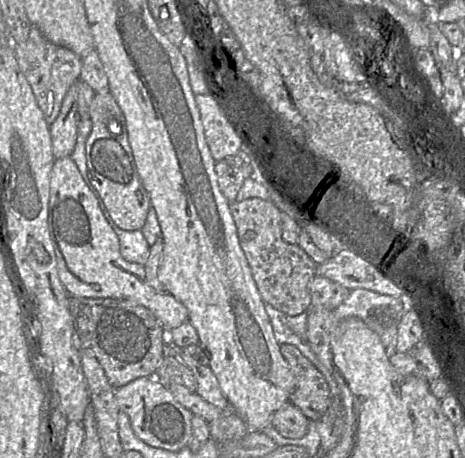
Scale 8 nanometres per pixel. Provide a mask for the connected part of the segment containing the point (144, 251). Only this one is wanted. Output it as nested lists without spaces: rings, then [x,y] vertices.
[[[103,205],[101,208],[110,226],[119,238],[120,253],[122,257],[129,262],[145,265],[149,258],[150,245],[148,244],[142,231],[122,230],[112,221],[106,208]]]

